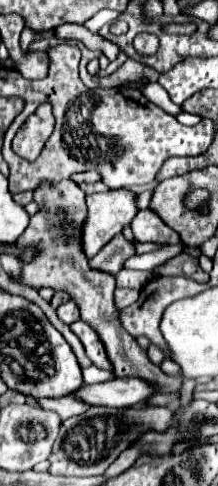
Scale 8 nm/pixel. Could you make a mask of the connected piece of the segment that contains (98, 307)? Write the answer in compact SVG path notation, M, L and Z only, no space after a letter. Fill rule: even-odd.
M71 179L49 185L43 183L39 189L33 191L35 201L41 205L41 211L31 217L29 227L25 229L25 237L19 239L19 245L31 245L35 243L39 247L35 259L27 265L23 265L23 275L21 283L41 289L41 287L51 287L55 291L67 291L73 301L81 309L81 319L89 323L101 341L105 343L107 355L115 367L117 377L139 377L153 385L155 393L179 393L183 379L165 375L157 365L153 365L147 357L147 349L141 349L139 343L119 325L119 309L115 307L113 301L113 291L115 291L115 277L109 273L93 271L89 267L89 261L81 249L81 227L83 219L87 217L87 205L85 205L85 193L79 189L77 183Z

